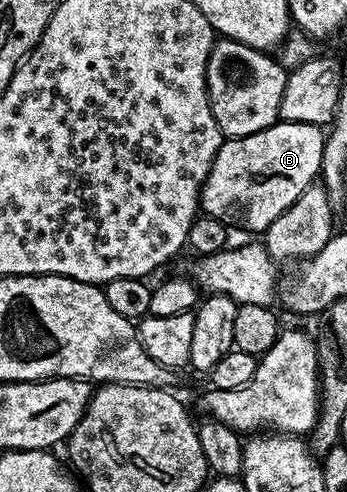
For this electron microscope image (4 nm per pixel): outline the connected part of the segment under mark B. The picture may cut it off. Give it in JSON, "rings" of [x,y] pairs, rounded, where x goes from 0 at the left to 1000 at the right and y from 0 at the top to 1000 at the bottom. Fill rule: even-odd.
{"rings":[[[798,246],[787,250],[781,258],[755,262],[729,274],[686,274],[648,280],[634,293],[628,311],[611,329],[605,352],[594,360],[594,368],[576,386],[576,429],[585,431],[585,435],[617,441],[628,449],[640,449],[669,465],[677,465],[677,461],[695,461],[703,470],[741,470],[741,474],[769,470],[772,459],[778,459],[781,453],[795,447],[795,443],[816,433],[830,419],[836,419],[836,415],[847,409],[859,409],[859,400],[882,382],[902,378],[902,374],[914,370],[922,354],[922,329],[928,327],[928,303],[934,301],[934,276],[937,268],[925,264],[925,260],[893,254],[890,250],[821,250],[816,246]]]}

